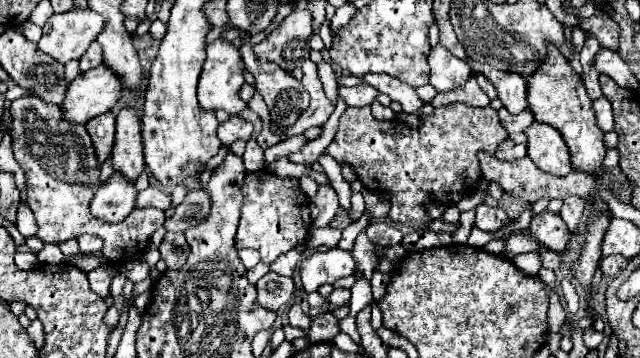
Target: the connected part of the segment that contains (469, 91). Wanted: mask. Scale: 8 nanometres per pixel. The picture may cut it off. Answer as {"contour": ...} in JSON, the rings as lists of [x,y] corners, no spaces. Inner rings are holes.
{"contour":[[[470,75],[468,83],[464,83],[464,87],[456,87],[456,91],[448,91],[448,93],[438,93],[438,97],[434,97],[434,101],[432,101],[434,107],[452,105],[452,103],[466,103],[466,105],[472,105],[472,107],[486,107],[490,103],[490,99],[484,95],[480,85],[476,83],[476,75]]]}

